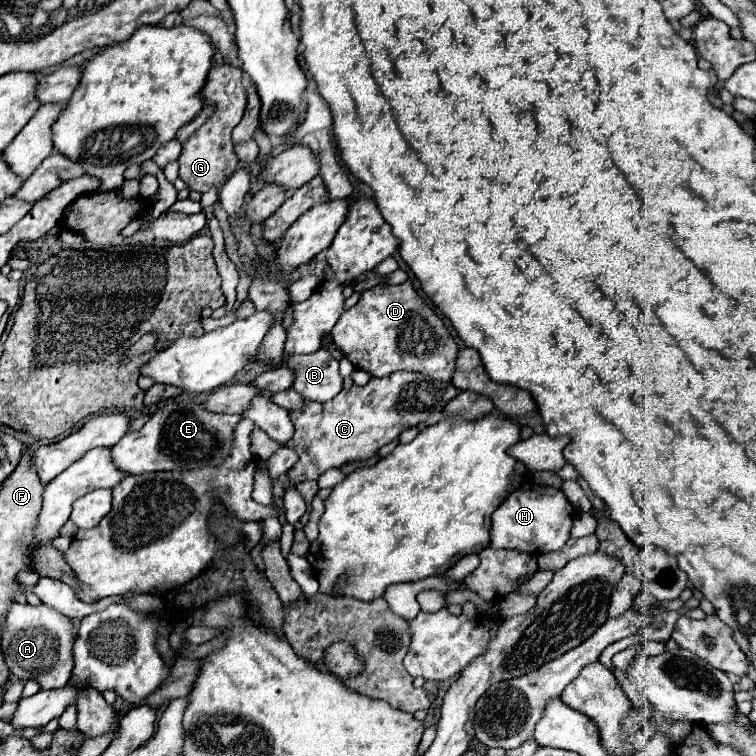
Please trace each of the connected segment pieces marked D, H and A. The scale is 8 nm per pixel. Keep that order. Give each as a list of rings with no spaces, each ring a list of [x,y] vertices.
[[[410,281],[364,291],[360,301],[342,313],[332,329],[332,339],[352,365],[364,369],[370,377],[386,377],[396,371],[420,371],[432,379],[450,381],[454,375],[456,339]]]
[[[528,485],[512,491],[491,516],[490,546],[494,549],[516,549],[528,553],[560,551],[570,539],[574,525],[574,507],[560,489]]]
[[[14,603],[2,631],[2,653],[8,669],[16,679],[38,681],[42,689],[60,689],[68,683],[72,671],[72,647],[74,647],[74,623],[60,611],[48,605],[20,605]]]

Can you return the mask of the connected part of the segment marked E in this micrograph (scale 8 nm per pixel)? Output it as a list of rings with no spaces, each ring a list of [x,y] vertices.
[[[182,393],[168,405],[160,407],[140,431],[132,431],[112,447],[112,459],[116,467],[122,467],[128,475],[140,475],[150,471],[190,471],[204,465],[218,467],[232,453],[234,427],[242,415],[226,415],[208,411],[194,395]]]

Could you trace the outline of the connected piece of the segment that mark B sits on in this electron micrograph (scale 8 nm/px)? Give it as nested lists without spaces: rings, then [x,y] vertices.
[[[326,349],[310,355],[288,355],[282,365],[294,371],[292,389],[308,401],[328,401],[342,391],[338,361]]]

